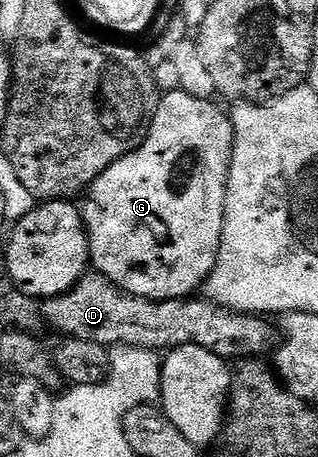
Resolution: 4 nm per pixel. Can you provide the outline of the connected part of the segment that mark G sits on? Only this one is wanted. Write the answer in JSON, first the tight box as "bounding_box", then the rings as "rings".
{"bounding_box":[82,87,234,301],"rings":[[[177,87],[165,92],[160,99],[154,119],[150,123],[148,138],[133,151],[118,159],[92,184],[86,194],[88,202],[82,205],[84,227],[88,231],[88,256],[95,272],[106,275],[123,293],[135,297],[145,297],[151,301],[178,301],[193,296],[196,288],[203,286],[208,276],[214,271],[214,263],[218,259],[218,251],[222,243],[222,227],[224,226],[224,208],[226,207],[226,191],[228,190],[228,172],[232,162],[232,148],[234,147],[234,127],[232,118],[216,106],[212,99],[198,99],[194,95],[184,92]]]}

